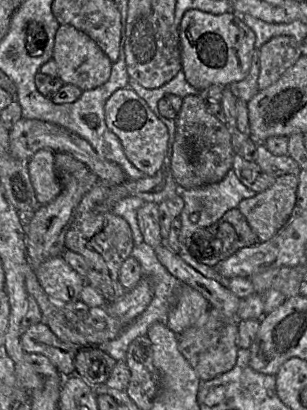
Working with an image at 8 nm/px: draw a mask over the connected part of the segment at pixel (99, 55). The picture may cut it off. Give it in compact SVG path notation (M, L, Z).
M60 25L54 36L52 60L57 64L57 76L64 84L91 90L106 83L112 71L113 62L87 34L71 25Z

